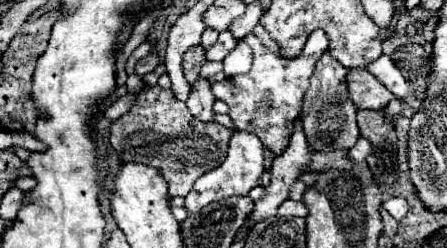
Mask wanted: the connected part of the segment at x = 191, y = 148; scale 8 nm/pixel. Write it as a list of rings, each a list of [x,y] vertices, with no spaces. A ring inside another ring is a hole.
[[[155,85],[139,95],[135,105],[123,117],[111,123],[109,143],[117,151],[121,163],[147,163],[159,169],[167,181],[169,197],[185,197],[203,173],[221,165],[231,133],[231,129],[215,121],[203,123],[195,119],[183,101],[179,101],[171,91]]]

